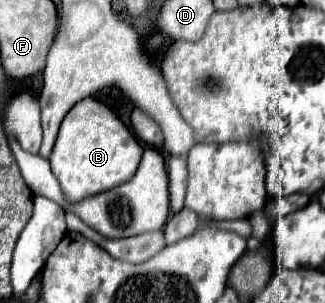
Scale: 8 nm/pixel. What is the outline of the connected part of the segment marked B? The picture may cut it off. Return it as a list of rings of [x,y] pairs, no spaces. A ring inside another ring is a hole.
[[[85,98],[65,116],[49,162],[65,192],[65,198],[69,202],[79,202],[91,194],[99,194],[129,182],[139,166],[141,154],[141,144],[133,138],[117,114],[99,100]]]

